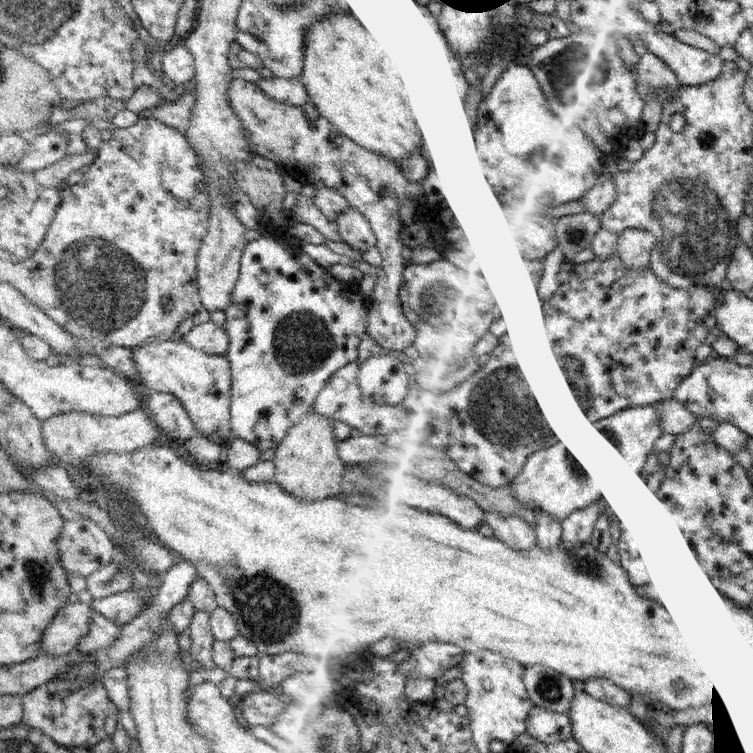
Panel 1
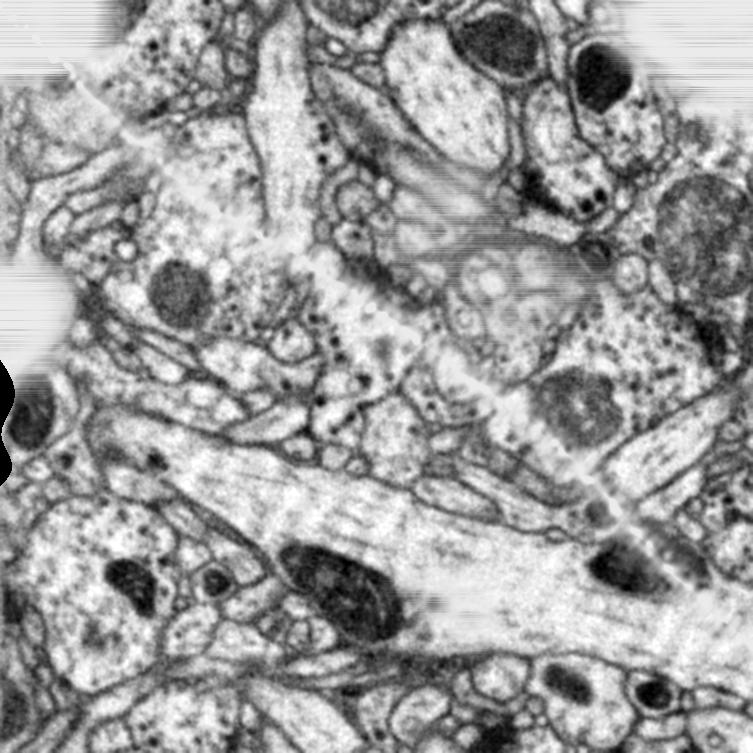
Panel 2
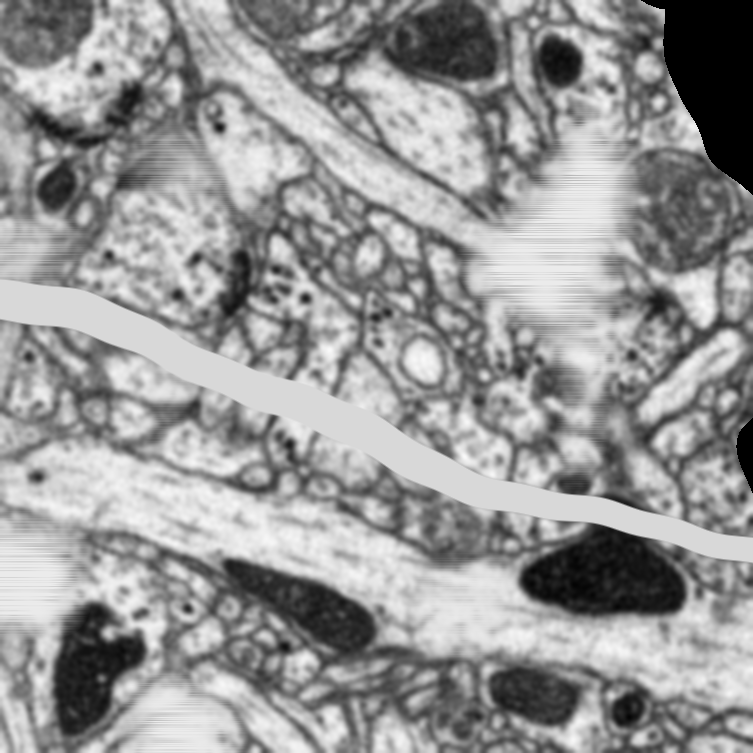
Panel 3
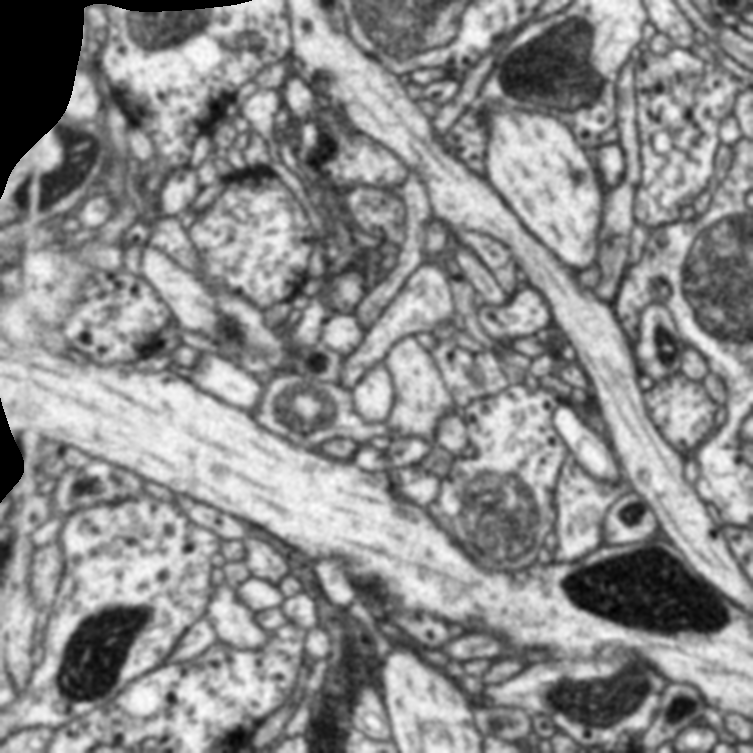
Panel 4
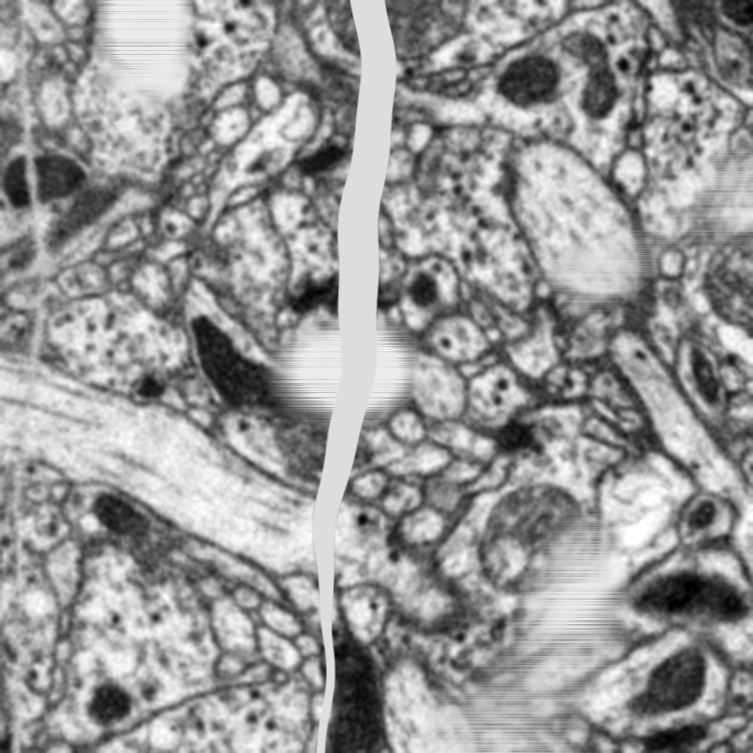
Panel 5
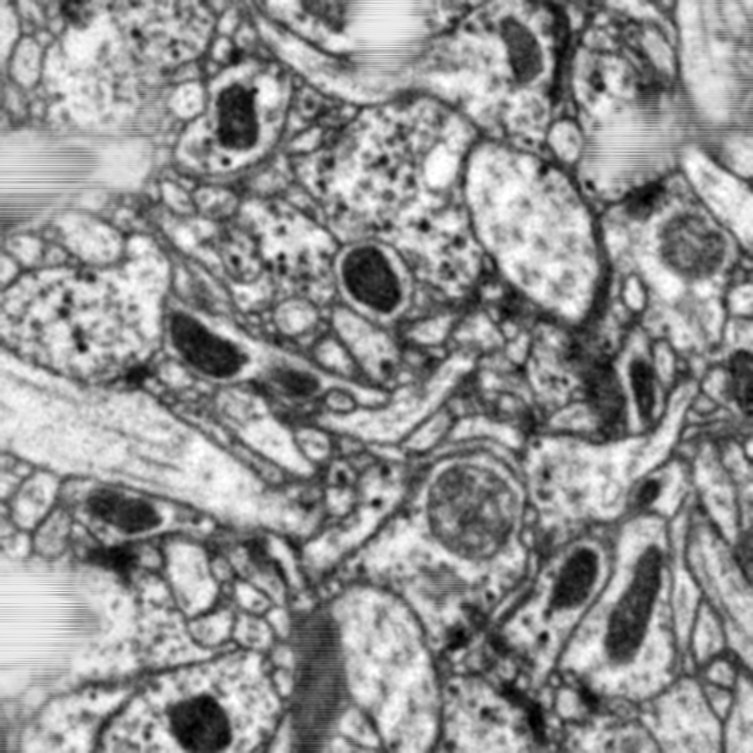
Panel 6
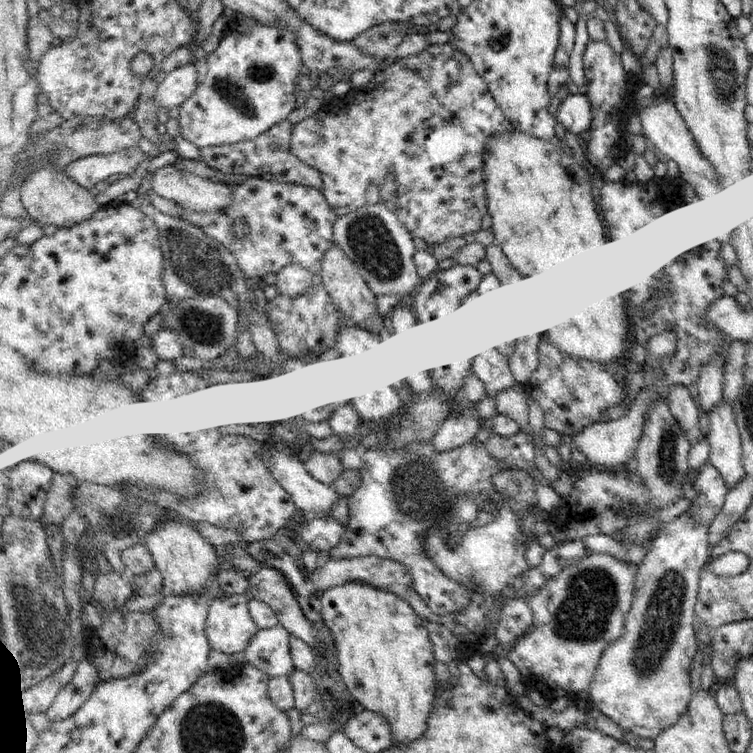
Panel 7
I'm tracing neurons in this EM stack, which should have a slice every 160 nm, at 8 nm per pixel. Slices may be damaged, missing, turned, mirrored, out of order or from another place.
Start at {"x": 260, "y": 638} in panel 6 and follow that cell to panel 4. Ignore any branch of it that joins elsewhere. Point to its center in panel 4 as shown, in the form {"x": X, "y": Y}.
{"x": 262, "y": 596}

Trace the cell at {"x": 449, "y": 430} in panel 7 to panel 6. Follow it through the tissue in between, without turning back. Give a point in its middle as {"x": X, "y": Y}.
{"x": 433, "y": 432}

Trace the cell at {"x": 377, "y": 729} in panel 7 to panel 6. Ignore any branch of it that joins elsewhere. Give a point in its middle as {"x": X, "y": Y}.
{"x": 355, "y": 724}

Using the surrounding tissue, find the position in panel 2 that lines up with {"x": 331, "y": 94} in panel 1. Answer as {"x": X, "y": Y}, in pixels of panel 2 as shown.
{"x": 402, "y": 82}

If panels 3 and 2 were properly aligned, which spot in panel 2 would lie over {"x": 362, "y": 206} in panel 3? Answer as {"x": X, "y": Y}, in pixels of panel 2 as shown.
{"x": 397, "y": 206}

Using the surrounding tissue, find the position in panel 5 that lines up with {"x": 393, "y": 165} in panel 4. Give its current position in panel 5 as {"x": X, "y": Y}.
{"x": 404, "y": 179}

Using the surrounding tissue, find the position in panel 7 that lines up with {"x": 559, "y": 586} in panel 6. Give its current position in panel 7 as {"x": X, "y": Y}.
{"x": 576, "y": 617}

